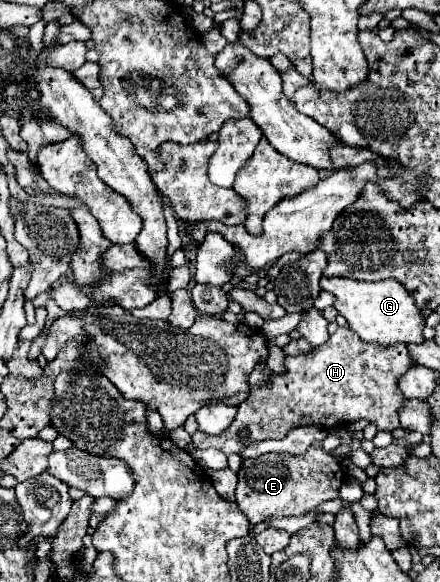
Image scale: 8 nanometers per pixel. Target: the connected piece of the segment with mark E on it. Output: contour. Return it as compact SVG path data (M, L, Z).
M310 448L304 456L264 454L256 460L244 460L238 470L236 504L250 520L250 526L264 522L268 516L302 516L326 500L338 498L344 482L340 462L322 448Z

